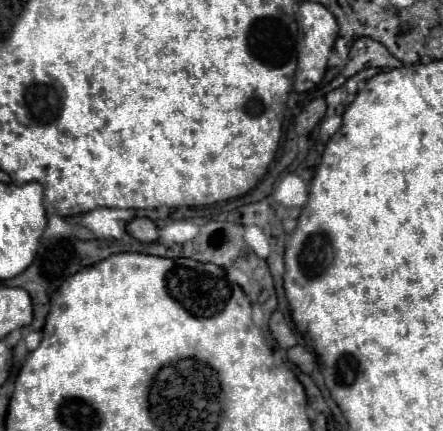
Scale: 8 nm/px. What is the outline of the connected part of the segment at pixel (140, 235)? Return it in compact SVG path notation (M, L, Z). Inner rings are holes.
M135 218L127 224L129 236L133 236L139 242L155 242L159 238L157 226L149 218Z

